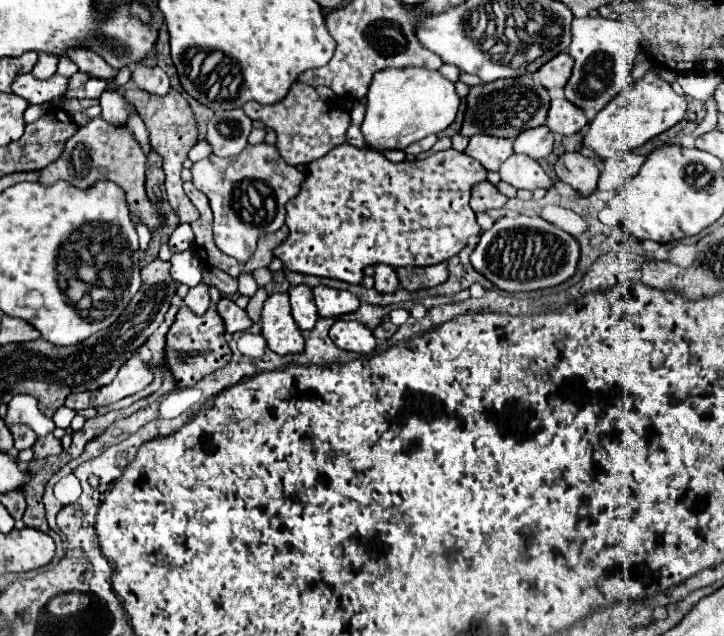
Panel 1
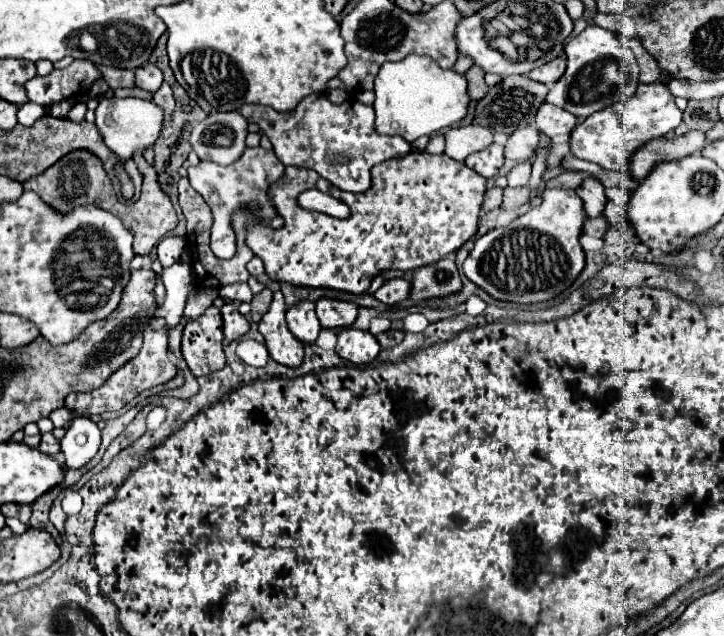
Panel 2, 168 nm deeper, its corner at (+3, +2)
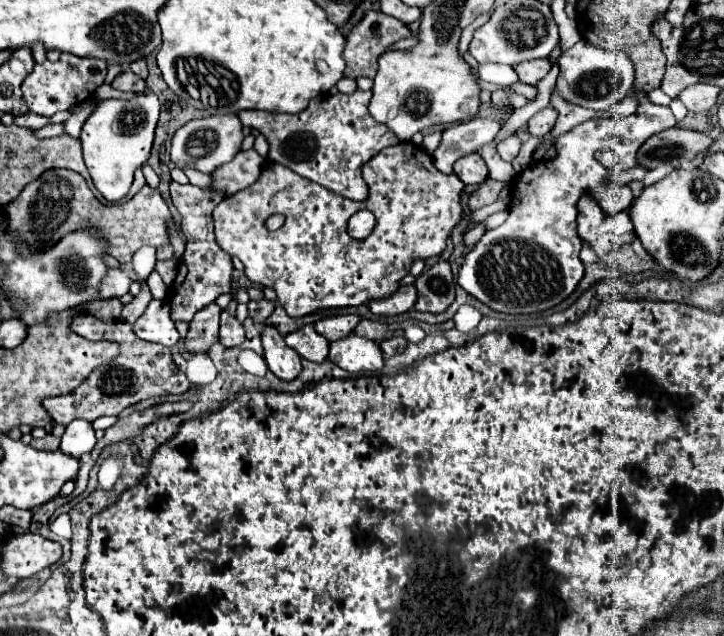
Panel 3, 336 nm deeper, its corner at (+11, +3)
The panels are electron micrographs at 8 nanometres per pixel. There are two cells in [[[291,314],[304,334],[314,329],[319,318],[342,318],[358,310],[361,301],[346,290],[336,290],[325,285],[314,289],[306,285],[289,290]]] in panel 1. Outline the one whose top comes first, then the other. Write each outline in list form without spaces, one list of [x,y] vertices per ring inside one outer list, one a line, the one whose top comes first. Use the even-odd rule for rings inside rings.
[[[306,285],[293,286],[289,290],[291,314],[304,334],[314,329],[319,314],[314,302],[313,289]]]
[[[325,285],[313,289],[314,302],[319,318],[342,318],[358,310],[361,301],[346,290],[336,290]]]

